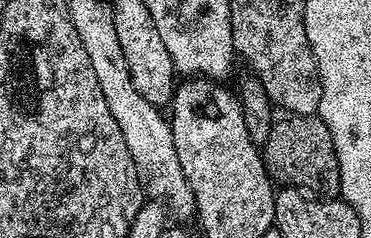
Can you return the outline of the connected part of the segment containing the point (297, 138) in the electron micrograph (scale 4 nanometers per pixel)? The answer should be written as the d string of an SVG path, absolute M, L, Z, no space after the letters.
M318 114L292 115L280 118L273 125L269 133L269 141L261 144L263 152L263 164L267 166L267 172L271 174L272 180L283 187L298 187L315 197L335 197L339 195L339 162L333 145L333 137L320 119Z

